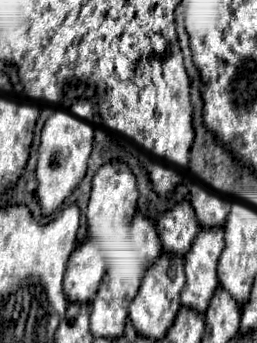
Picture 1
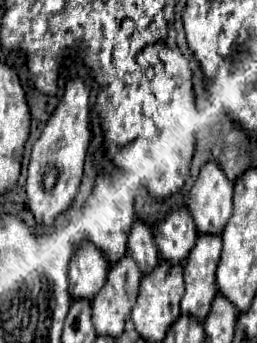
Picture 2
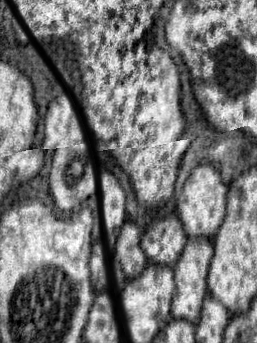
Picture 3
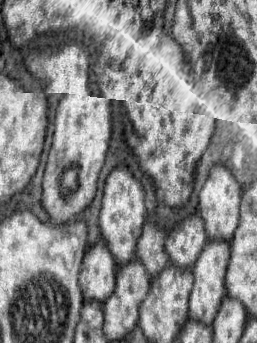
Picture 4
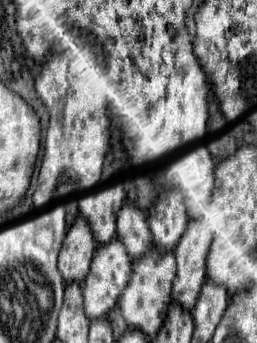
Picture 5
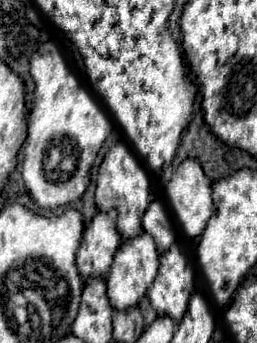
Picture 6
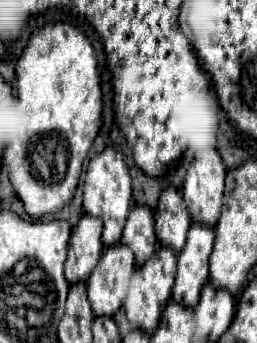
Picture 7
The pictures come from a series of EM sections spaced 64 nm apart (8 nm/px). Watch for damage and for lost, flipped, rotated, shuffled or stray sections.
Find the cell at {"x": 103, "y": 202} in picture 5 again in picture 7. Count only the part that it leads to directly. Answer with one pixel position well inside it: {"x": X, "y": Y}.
{"x": 108, "y": 191}

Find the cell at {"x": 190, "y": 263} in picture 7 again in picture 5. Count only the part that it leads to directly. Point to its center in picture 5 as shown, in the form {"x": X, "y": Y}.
{"x": 191, "y": 255}

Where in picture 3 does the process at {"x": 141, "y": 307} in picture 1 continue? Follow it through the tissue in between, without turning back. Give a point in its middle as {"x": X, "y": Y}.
{"x": 145, "y": 306}

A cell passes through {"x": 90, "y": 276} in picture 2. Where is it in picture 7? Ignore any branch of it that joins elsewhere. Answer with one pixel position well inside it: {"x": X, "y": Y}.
{"x": 86, "y": 244}

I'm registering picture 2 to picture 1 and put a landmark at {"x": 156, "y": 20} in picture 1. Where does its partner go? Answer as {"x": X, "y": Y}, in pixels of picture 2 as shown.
{"x": 156, "y": 11}

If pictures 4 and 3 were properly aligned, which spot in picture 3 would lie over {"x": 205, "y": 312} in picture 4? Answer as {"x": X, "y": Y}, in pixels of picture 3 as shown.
{"x": 187, "y": 307}

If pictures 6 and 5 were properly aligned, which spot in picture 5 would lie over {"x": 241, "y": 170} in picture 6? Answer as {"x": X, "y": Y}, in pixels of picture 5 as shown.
{"x": 247, "y": 145}

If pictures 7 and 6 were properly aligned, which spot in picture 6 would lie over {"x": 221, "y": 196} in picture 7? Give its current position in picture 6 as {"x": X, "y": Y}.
{"x": 208, "y": 204}

